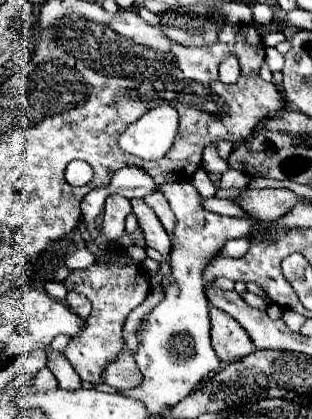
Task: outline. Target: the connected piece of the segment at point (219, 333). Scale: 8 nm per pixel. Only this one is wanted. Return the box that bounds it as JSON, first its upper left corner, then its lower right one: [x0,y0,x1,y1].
[209,304,255,362]

